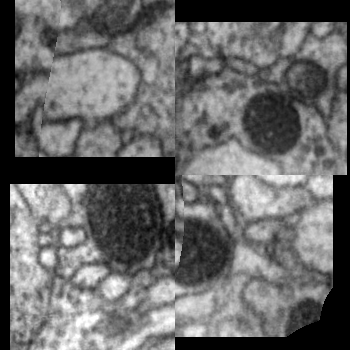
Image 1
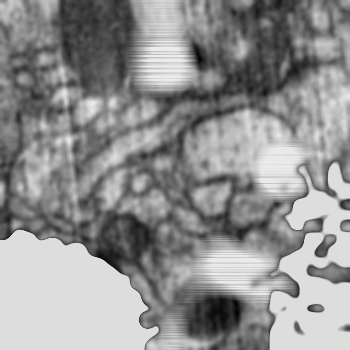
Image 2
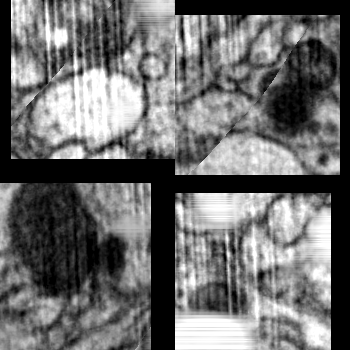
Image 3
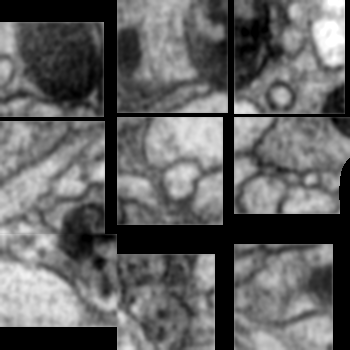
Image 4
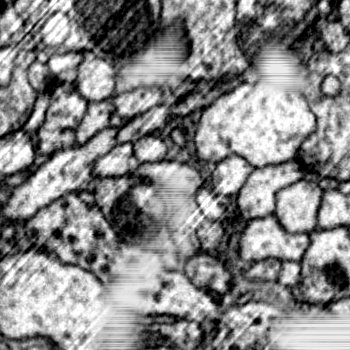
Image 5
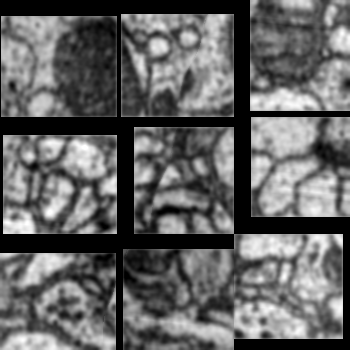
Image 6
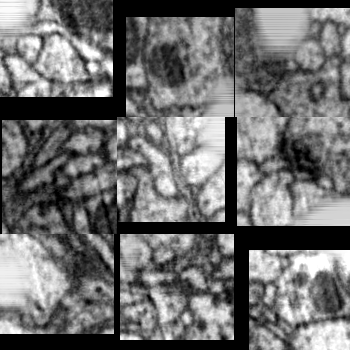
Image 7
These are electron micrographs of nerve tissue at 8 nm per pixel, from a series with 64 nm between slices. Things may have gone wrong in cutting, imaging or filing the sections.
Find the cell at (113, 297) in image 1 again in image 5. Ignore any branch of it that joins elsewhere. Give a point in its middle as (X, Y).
(90, 83)

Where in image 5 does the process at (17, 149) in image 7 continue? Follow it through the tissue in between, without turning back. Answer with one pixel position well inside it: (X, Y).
(13, 153)

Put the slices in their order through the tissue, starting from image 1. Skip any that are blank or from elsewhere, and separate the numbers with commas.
1, 2, 3, 4, 5, 6, 7

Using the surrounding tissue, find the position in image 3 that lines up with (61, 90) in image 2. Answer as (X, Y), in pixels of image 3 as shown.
(24, 291)

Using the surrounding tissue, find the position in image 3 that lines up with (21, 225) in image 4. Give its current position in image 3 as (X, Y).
(217, 96)

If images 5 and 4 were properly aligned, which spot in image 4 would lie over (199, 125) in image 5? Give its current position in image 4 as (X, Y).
(147, 134)

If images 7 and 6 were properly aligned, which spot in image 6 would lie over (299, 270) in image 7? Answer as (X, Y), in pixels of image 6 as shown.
(309, 248)

